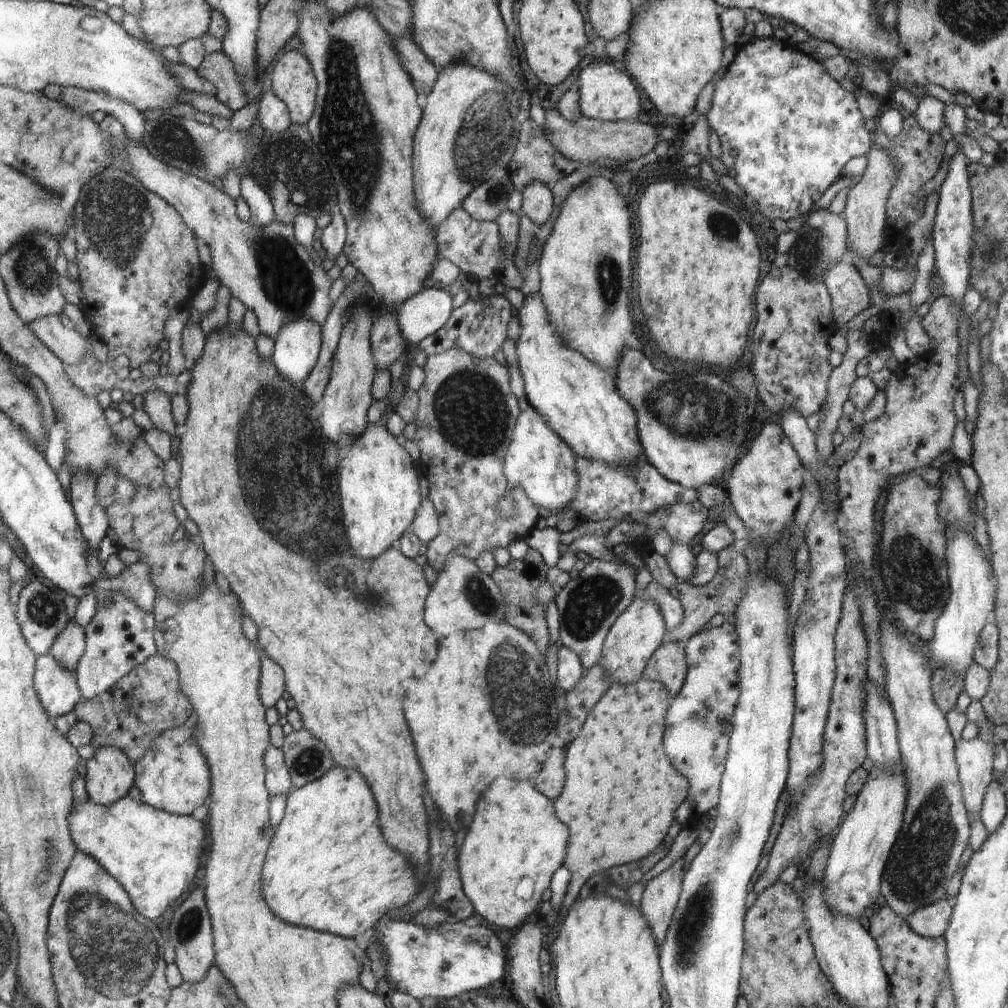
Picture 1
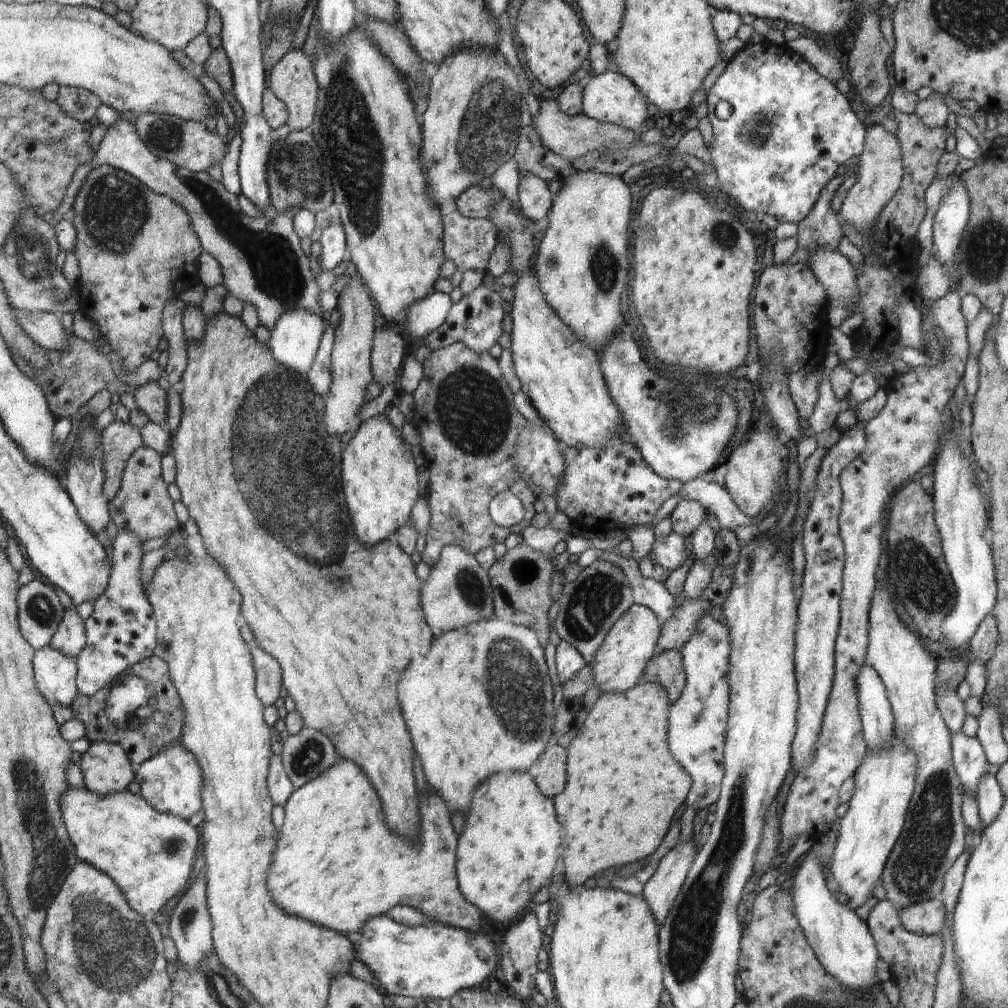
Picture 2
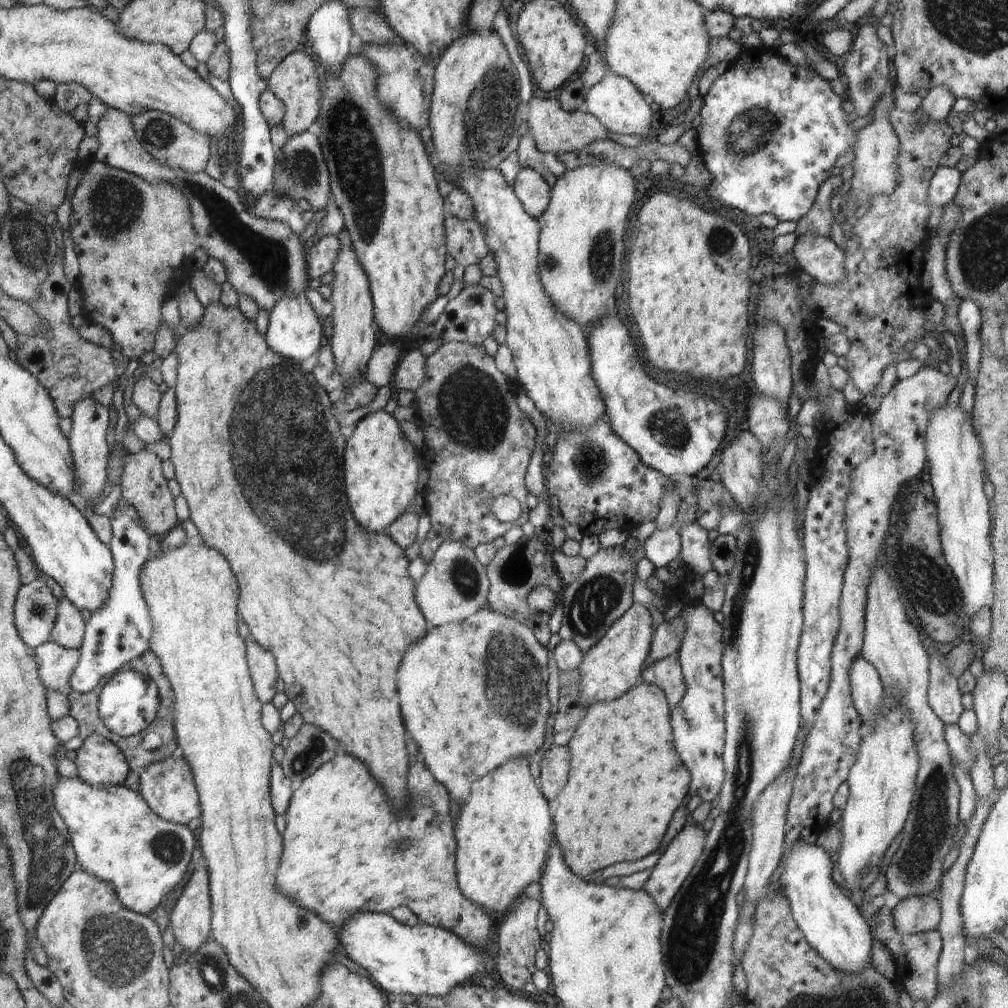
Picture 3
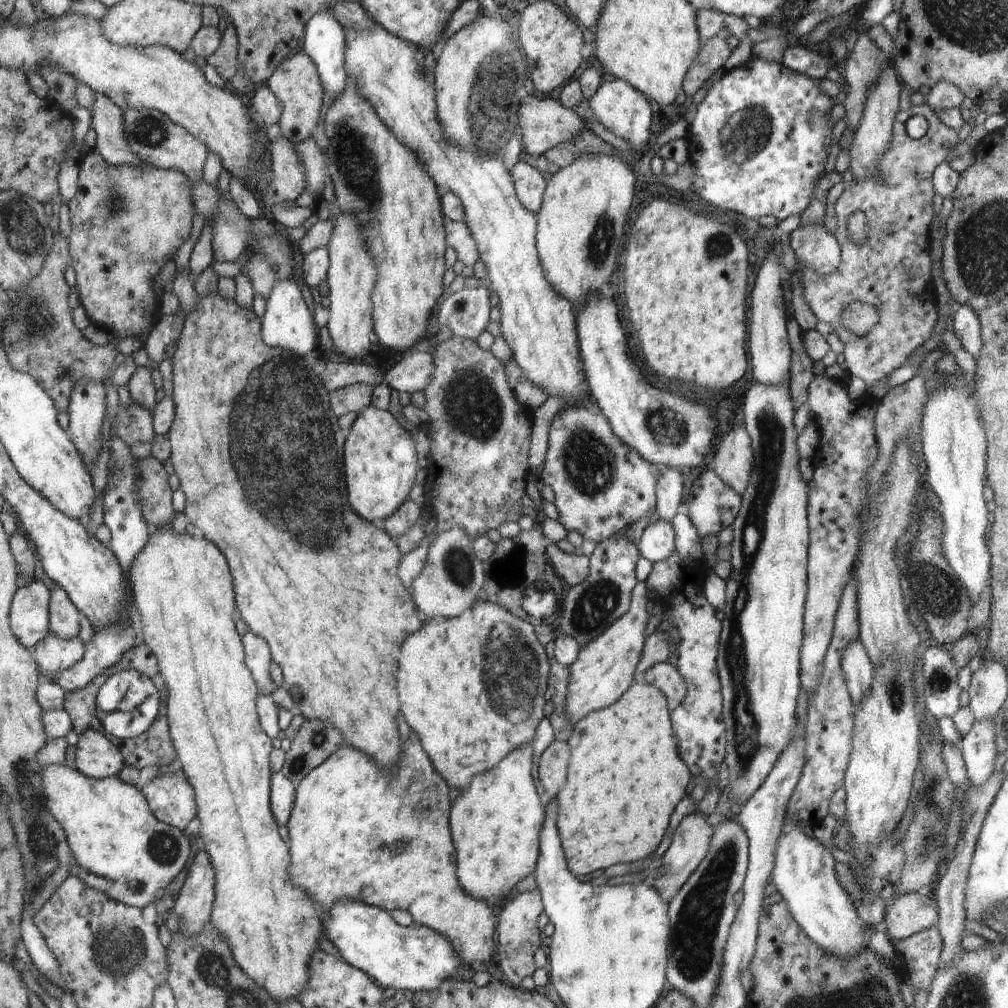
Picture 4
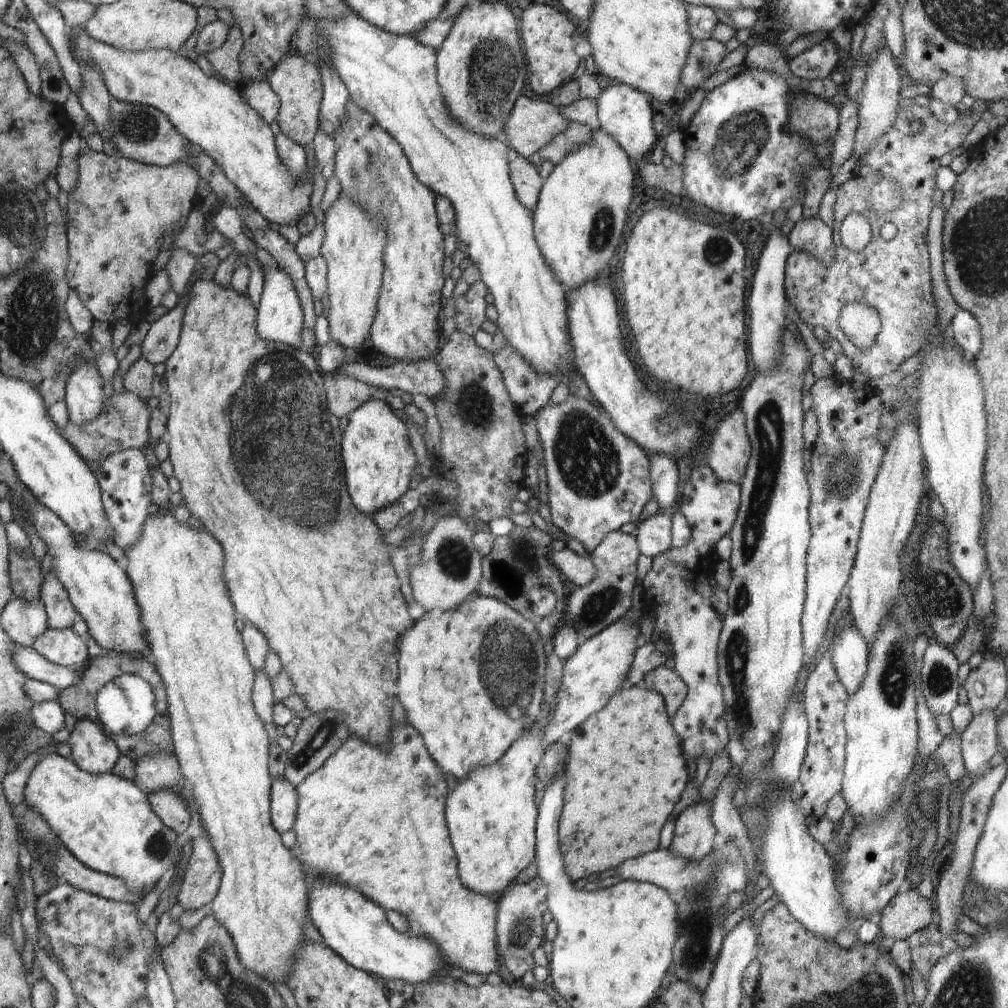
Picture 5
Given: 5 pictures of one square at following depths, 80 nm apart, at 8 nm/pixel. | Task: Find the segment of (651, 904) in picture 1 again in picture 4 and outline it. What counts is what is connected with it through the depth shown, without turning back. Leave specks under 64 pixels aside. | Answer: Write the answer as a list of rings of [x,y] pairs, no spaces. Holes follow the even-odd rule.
[[[693,812],[682,818],[682,821],[673,832],[672,842],[668,850],[662,856],[667,872],[656,881],[650,883],[664,896],[664,899],[670,900],[687,881],[687,878],[694,872],[698,864],[702,862],[702,859],[708,852],[708,845],[710,844],[713,832],[713,826],[702,813]]]

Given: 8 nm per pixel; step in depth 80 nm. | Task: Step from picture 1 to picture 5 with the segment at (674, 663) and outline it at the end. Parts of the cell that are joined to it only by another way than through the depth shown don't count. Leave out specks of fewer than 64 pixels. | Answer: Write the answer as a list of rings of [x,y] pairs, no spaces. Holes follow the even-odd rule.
[[[664,665],[647,672],[644,676],[643,686],[651,691],[659,692],[667,707],[667,713],[674,716],[687,695],[687,686],[675,670]]]

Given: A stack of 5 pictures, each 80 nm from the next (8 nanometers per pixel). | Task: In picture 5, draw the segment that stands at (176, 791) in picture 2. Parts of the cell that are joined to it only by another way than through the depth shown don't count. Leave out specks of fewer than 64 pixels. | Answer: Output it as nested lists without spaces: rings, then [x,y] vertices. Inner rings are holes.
[[[158,791],[151,794],[149,801],[155,813],[166,826],[175,830],[176,834],[184,834],[190,824],[190,804],[175,791]]]

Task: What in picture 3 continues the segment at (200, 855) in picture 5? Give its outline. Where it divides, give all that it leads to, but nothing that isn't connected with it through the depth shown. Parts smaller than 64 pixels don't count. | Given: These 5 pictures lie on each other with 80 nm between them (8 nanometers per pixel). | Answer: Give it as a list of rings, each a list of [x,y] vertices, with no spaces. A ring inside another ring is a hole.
[[[204,861],[197,863],[169,920],[175,940],[189,953],[196,953],[210,934],[210,871]]]

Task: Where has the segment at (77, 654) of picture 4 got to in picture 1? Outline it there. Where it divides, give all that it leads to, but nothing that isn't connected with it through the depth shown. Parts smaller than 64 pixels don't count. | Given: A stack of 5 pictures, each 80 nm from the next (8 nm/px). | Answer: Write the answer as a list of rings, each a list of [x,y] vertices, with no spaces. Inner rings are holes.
[[[50,652],[39,656],[34,681],[40,702],[52,721],[72,712],[82,696],[75,671],[64,668]]]

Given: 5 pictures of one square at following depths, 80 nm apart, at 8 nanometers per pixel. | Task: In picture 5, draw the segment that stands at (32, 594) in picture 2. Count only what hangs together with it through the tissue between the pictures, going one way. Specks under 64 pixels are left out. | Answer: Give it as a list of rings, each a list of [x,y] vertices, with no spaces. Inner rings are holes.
[[[16,597],[3,610],[2,628],[14,644],[31,647],[50,626],[41,600],[29,603]]]

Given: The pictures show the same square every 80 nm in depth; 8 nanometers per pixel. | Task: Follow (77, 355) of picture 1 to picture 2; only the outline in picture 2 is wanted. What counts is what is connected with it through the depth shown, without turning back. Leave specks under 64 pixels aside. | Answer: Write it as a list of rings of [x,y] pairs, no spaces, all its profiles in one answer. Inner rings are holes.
[[[13,308],[17,323],[22,330],[42,349],[63,349],[66,330],[54,313],[27,313]]]

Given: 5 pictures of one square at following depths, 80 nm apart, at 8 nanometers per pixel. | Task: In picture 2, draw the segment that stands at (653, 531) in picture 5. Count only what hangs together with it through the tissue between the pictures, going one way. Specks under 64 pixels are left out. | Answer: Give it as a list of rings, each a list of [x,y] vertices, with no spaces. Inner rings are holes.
[[[673,530],[663,539],[656,539],[651,546],[651,553],[656,562],[670,573],[680,567],[688,558],[688,542]]]

